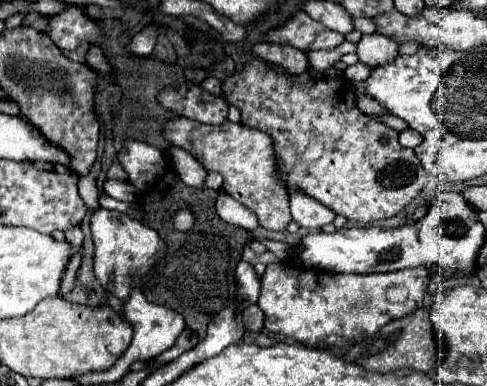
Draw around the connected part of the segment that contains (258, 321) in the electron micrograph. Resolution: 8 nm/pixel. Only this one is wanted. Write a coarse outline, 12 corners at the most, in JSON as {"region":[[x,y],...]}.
{"region":[[258,305],[242,313],[248,331],[262,331],[264,313]]}

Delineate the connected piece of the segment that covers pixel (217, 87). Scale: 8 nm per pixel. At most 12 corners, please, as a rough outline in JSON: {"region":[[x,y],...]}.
{"region":[[214,77],[202,81],[200,87],[216,97],[224,97],[222,83]]}

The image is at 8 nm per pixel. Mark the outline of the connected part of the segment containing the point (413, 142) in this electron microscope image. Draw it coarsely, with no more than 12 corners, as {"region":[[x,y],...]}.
{"region":[[414,129],[400,133],[400,143],[414,149],[422,143],[422,135]]}

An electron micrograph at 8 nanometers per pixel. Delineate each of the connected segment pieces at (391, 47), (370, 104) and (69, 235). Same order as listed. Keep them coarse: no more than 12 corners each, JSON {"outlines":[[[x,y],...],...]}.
{"outlines":[[[362,35],[358,59],[370,67],[386,65],[398,55],[398,41]],[[358,97],[356,105],[366,115],[384,115],[376,99]],[[82,229],[66,231],[66,241],[72,247],[70,255],[82,247]]]}

